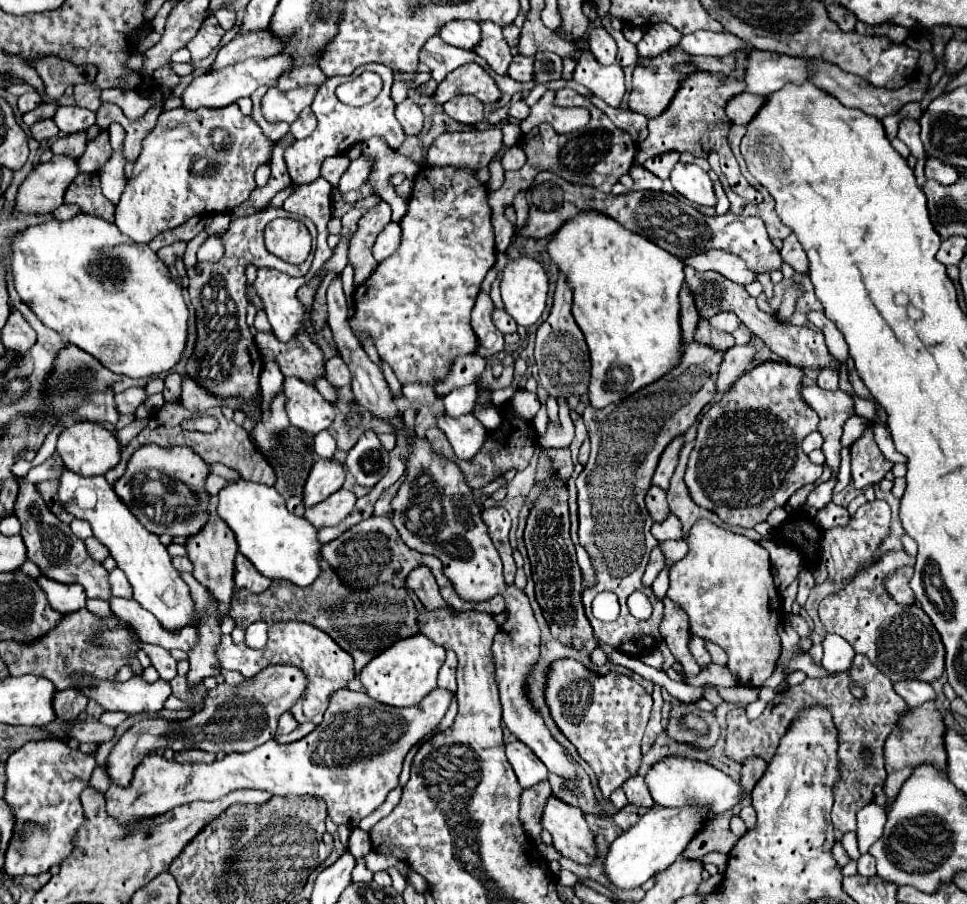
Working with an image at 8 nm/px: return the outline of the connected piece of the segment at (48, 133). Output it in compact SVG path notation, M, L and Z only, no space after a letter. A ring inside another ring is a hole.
M39 120L39 122L35 122L35 124L31 126L31 136L33 136L37 142L49 140L49 138L53 138L53 136L57 136L57 134L59 134L59 128L57 128L57 124L55 124L53 120Z

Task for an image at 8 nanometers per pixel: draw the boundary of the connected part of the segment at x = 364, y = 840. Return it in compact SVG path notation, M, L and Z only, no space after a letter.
M357 826L357 828L351 832L351 838L349 838L347 848L353 852L355 858L363 858L365 854L371 852L371 840L369 840L369 834Z

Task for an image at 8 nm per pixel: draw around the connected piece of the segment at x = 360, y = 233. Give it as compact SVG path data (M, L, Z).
M381 202L379 206L371 208L359 220L359 228L349 246L349 262L355 266L357 284L361 284L365 278L369 278L373 274L373 270L377 268L377 262L375 262L371 250L373 250L373 244L375 244L379 232L387 226L389 220L391 220L391 206L387 202Z

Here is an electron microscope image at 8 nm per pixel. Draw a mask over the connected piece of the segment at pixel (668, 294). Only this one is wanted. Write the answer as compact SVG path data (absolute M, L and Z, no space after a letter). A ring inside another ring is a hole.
M579 212L573 220L567 220L553 236L549 236L549 244L547 244L547 254L551 256L551 262L557 266L557 270L565 276L567 284L573 290L573 318L577 322L577 326L581 328L587 346L589 346L589 354L591 354L591 386L589 386L589 402L595 408L605 408L611 402L619 402L621 398L637 392L639 388L655 382L657 378L661 378L665 372L669 372L669 368L677 366L679 358L681 358L681 334L679 334L679 290L685 282L685 274L683 274L683 264L679 258L675 258L673 254L665 252L663 248L659 248L657 244L653 244L651 240L645 240L643 236L637 236L635 232L629 232L627 228L621 228L621 224L617 224L617 220L609 220L609 216L601 216L599 212Z

